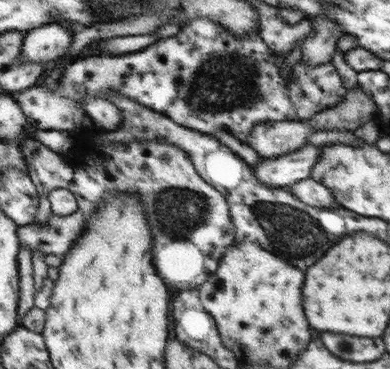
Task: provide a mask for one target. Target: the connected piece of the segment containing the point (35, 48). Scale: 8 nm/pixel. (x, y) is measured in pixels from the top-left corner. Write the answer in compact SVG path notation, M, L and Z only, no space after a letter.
M49 23L26 32L22 59L32 62L53 61L66 55L74 35L59 23Z

